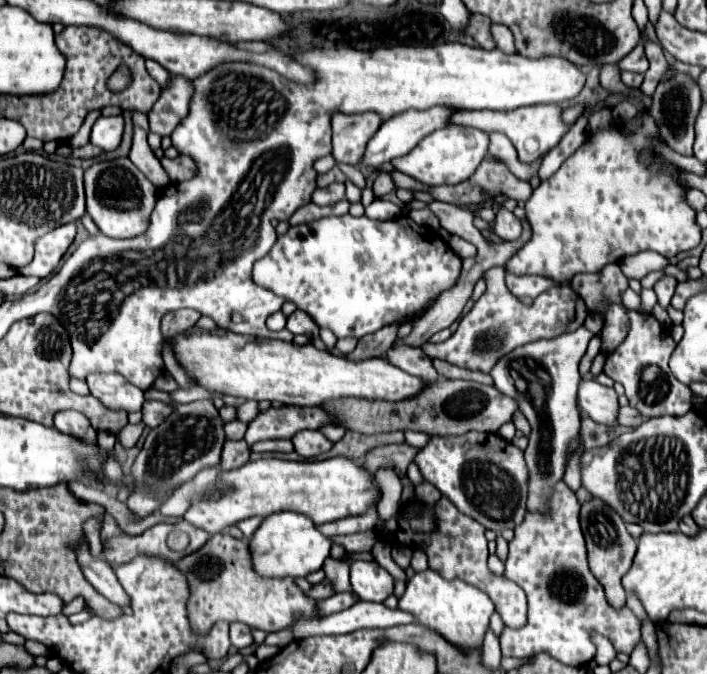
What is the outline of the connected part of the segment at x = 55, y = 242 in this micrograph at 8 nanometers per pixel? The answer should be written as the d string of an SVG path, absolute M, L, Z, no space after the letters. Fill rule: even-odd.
M64 224L62 228L56 228L44 236L40 236L34 246L36 248L34 260L26 268L20 268L18 272L24 276L30 274L30 276L38 276L38 278L50 276L56 270L60 258L68 250L68 246L72 244L74 236L76 236L74 224Z

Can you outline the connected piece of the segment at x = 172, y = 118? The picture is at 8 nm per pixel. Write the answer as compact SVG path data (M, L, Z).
M170 74L170 80L162 88L158 102L148 112L150 132L158 136L170 136L174 128L186 118L190 110L192 94L194 94L194 86L188 78Z

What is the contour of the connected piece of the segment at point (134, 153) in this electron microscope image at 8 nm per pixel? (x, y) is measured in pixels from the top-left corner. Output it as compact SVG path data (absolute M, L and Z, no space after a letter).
M134 126L134 136L132 136L132 148L128 158L132 160L132 164L144 172L144 176L156 186L156 188L164 188L170 184L170 176L166 174L166 170L162 168L160 160L154 156L154 152L150 150L148 142L146 142L146 130L140 126Z

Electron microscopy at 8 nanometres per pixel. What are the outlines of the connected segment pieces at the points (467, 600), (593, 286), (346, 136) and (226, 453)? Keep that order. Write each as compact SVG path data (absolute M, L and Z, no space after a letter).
M432 568L416 572L408 580L406 592L400 598L398 606L404 612L414 614L416 620L426 624L428 628L442 632L442 636L446 636L446 640L450 640L452 644L464 644L464 648L482 644L490 616L494 612L494 602L480 588L464 582L462 578L446 580L444 576L440 576L438 570Z
M606 264L600 272L594 274L576 274L572 278L572 290L588 304L588 308L596 308L600 302L614 304L620 302L620 292L628 288L628 278L622 274L620 266Z
M376 112L340 114L332 116L332 156L336 162L356 164L362 158L366 142L380 128L382 118Z
M226 440L224 448L222 448L220 468L222 468L222 472L240 468L240 466L244 466L248 462L248 458L250 458L250 448L248 448L248 444L244 440L238 440L238 442Z

